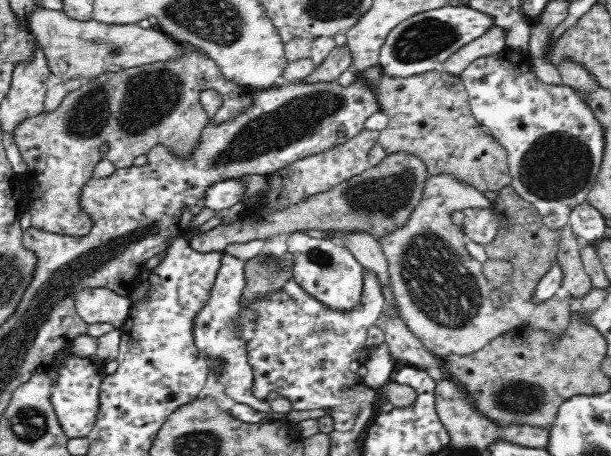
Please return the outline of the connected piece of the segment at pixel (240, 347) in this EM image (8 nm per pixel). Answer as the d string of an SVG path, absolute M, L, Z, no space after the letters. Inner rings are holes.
M220 252L220 265L213 279L207 300L203 308L192 318L192 335L194 343L199 352L203 353L211 364L213 371L221 376L221 383L225 385L225 393L239 403L245 403L255 410L267 412L272 415L273 420L287 420L287 415L273 412L270 403L259 399L253 394L254 374L251 366L247 362L246 342L247 337L243 334L233 333L233 320L239 312L239 299L241 289L244 287L244 262L235 255ZM223 359L223 362L220 360Z

